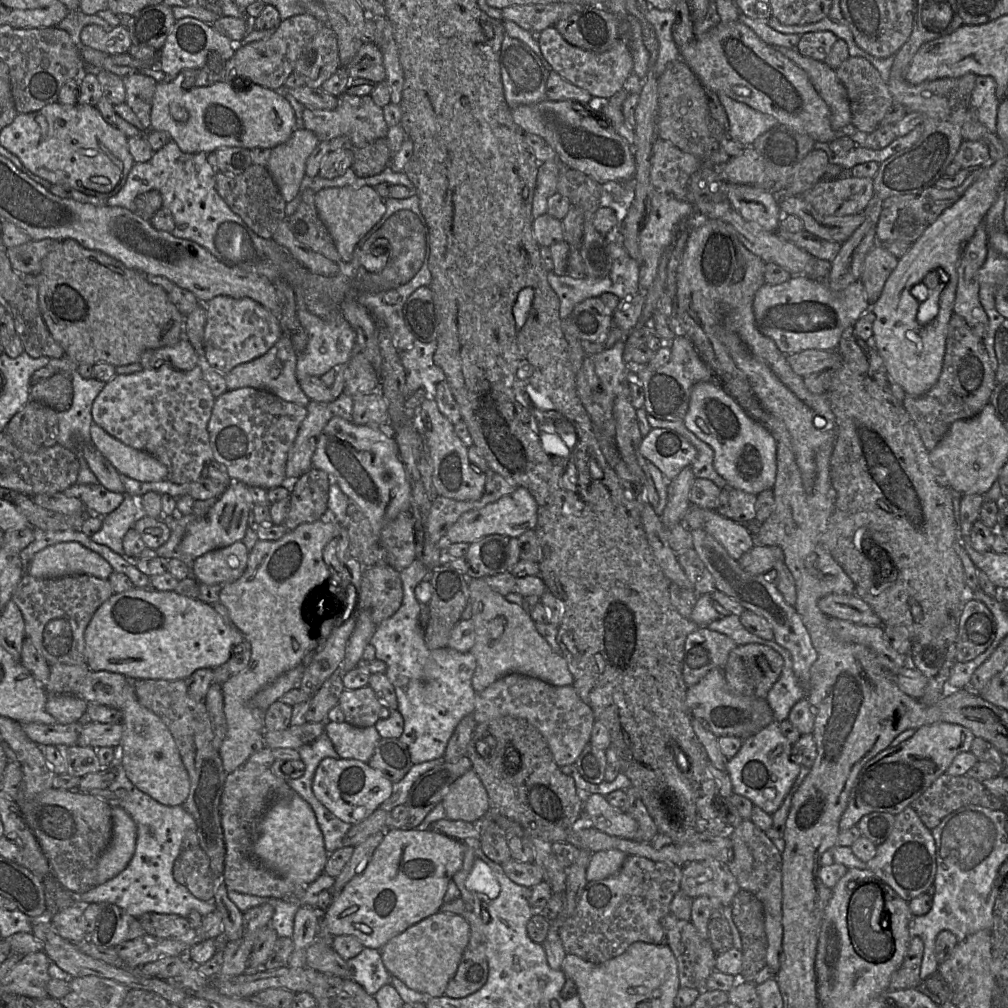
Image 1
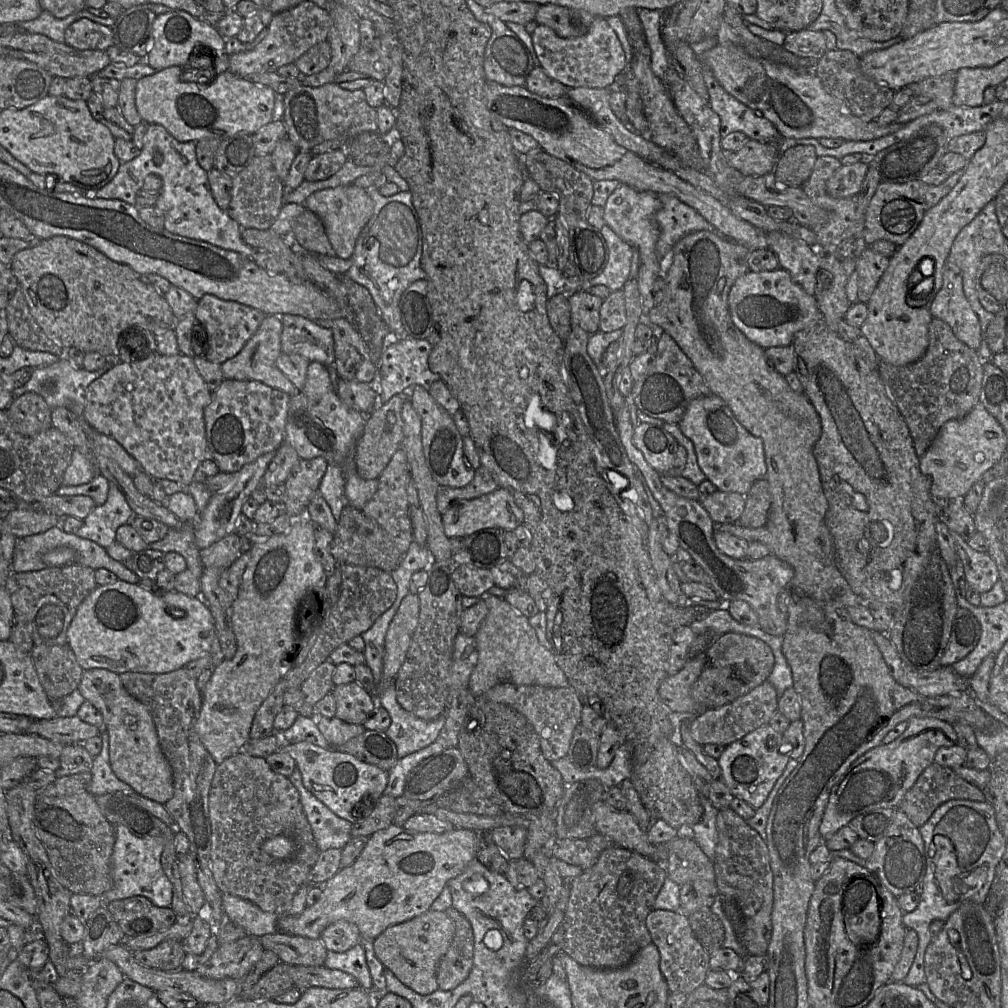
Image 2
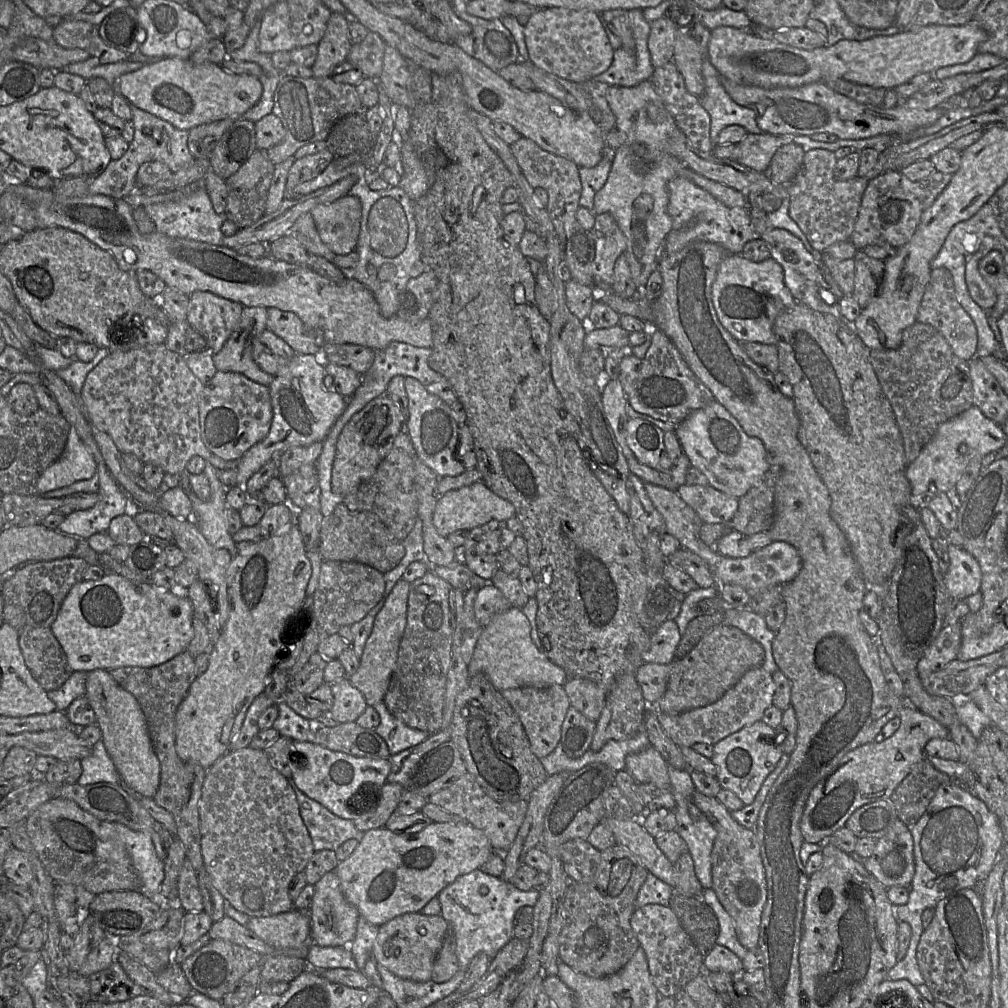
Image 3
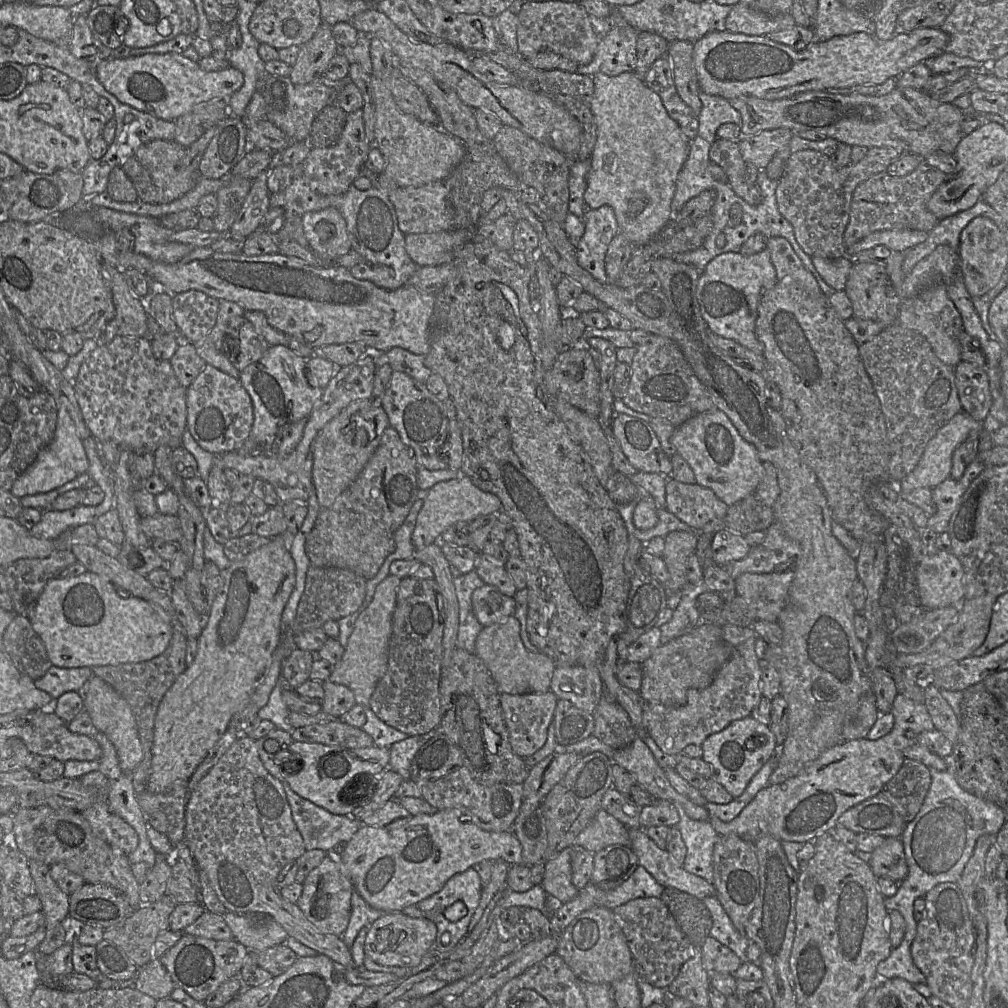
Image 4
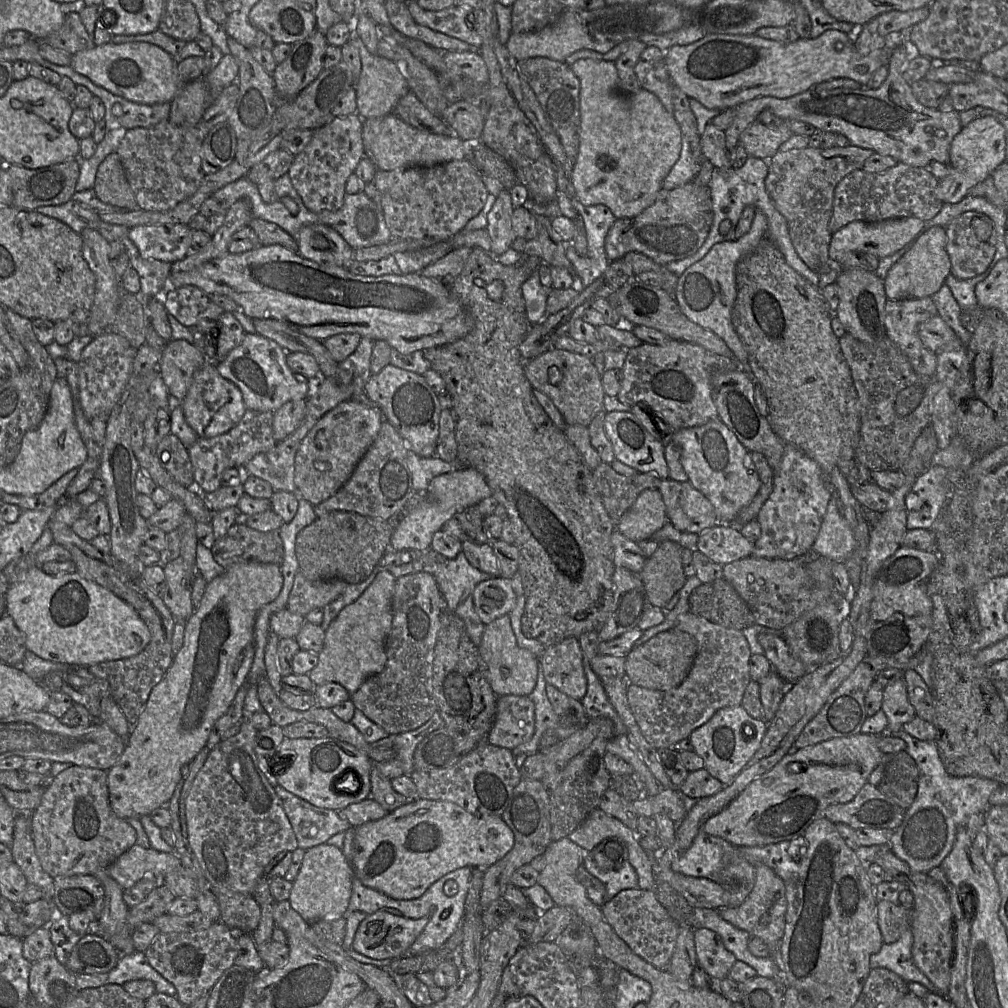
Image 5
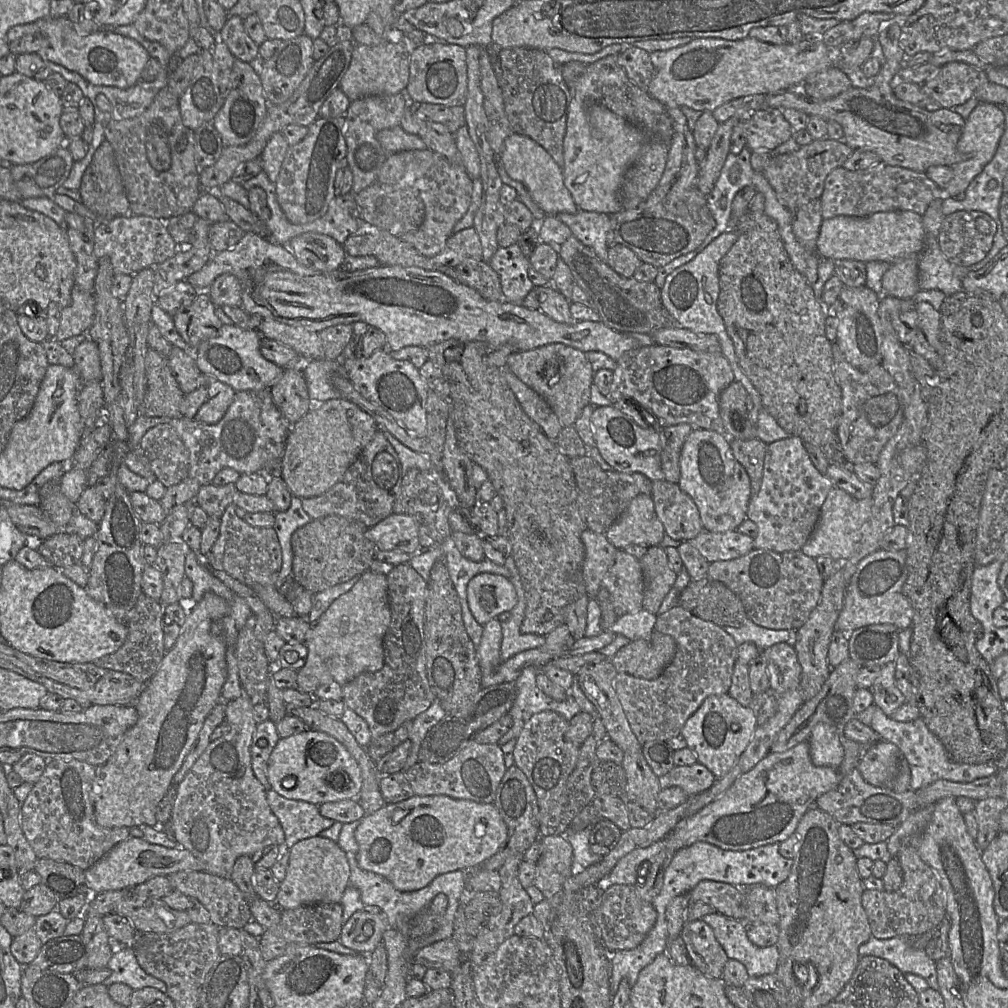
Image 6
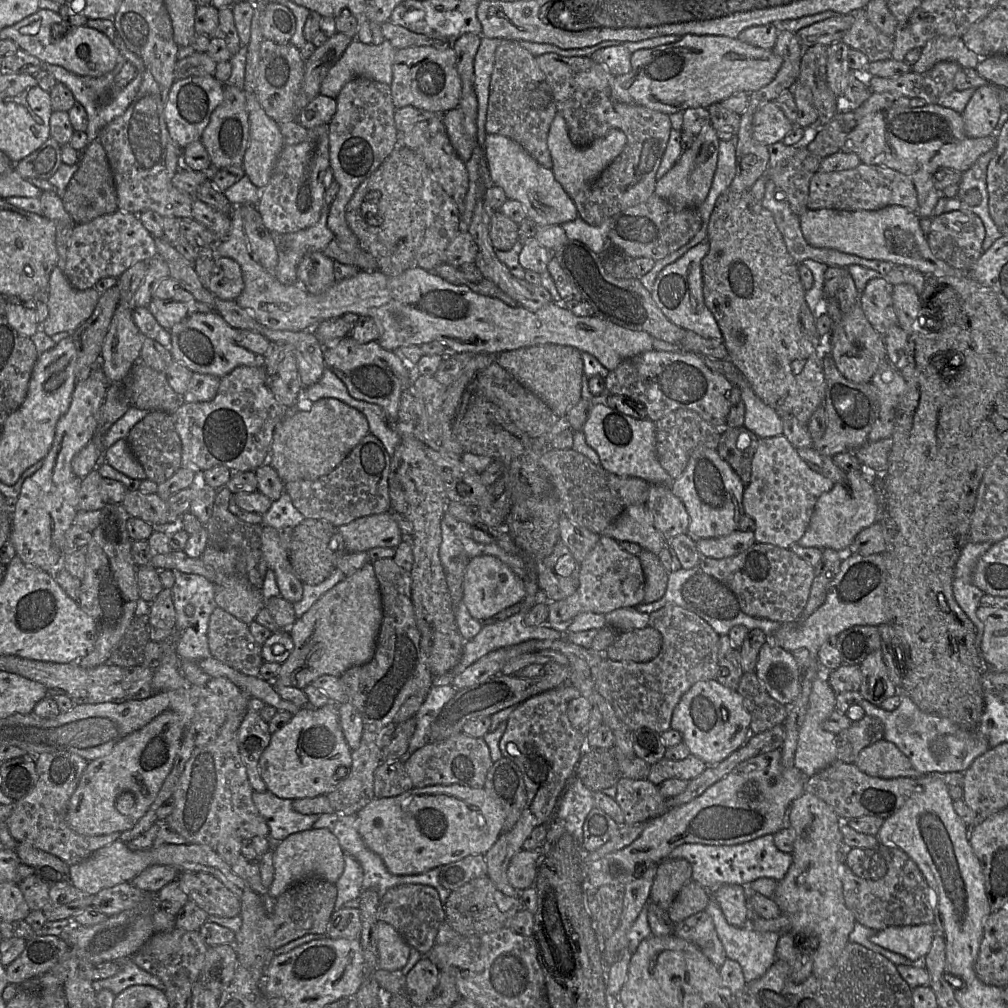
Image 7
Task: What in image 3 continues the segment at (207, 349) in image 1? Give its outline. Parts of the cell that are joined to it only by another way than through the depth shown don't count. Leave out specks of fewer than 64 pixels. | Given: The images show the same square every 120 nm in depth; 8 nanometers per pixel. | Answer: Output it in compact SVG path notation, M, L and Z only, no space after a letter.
M207 291L189 295L186 322L206 339L209 355L218 353L237 326L243 305Z

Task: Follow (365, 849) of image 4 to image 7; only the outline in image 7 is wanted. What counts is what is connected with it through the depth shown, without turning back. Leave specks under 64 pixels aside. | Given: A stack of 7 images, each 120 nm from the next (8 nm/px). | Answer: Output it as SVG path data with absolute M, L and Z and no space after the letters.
M460 784L412 788L398 796L374 798L357 814L358 832L365 845L378 854L394 875L422 874L469 855L485 855L503 832L505 811L484 788Z

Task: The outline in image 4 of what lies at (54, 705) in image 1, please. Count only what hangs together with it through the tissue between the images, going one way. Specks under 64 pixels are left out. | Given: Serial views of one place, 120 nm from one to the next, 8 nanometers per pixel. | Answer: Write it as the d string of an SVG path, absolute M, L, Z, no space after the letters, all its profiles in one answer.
M92 675L83 687L85 710L97 730L104 733L114 745L121 769L127 774L132 774L143 760L144 751L130 705L110 684L98 676Z

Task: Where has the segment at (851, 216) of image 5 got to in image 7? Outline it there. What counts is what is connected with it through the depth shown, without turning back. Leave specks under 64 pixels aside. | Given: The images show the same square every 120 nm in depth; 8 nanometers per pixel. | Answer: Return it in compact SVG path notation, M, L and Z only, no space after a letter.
M861 163L849 170L817 172L810 181L807 201L810 210L878 210L892 205L905 207L914 213L919 208L917 191L912 180L891 168Z

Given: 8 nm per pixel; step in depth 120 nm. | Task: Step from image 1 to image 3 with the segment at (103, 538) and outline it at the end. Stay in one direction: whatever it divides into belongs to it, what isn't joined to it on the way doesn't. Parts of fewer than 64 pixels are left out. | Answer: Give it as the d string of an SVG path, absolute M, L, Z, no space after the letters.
M104 462L97 463L96 473L99 476L98 502L90 509L76 510L65 516L54 531L87 540L94 534L106 533L113 518L133 510L132 501L120 489Z

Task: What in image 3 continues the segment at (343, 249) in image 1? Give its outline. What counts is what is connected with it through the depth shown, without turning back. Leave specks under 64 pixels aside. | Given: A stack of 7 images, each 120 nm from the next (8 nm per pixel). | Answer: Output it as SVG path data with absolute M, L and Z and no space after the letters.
M351 195L315 206L309 212L322 242L335 254L355 250L361 221L361 202Z

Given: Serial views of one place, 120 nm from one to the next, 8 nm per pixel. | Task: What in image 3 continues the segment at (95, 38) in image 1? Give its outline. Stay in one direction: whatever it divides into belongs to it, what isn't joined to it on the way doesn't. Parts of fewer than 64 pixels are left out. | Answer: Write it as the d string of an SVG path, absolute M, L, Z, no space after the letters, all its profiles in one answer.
M65 19L54 27L53 38L58 45L64 48L87 50L96 32L96 26L89 22Z

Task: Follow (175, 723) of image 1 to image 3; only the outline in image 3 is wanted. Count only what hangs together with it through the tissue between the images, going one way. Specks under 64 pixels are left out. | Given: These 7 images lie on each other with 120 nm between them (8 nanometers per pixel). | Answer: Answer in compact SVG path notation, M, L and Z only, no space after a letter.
M185 650L158 666L150 668L120 667L108 671L121 687L130 692L137 699L145 715L153 749L161 766L159 788L152 799L157 805L165 808L172 814L176 823L175 836L181 840L185 847L186 859L192 863L192 866L196 872L203 870L204 860L201 851L202 835L200 830L199 801L202 794L203 782L207 774L207 769L200 764L183 761L178 756L175 749L176 712L179 705L186 697L191 684L197 677L194 658L190 655L188 650Z

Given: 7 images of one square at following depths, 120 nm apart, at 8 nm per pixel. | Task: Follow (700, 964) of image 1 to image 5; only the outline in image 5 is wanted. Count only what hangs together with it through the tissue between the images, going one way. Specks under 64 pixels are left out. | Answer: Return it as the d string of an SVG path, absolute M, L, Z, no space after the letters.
M623 890L608 900L601 909L606 921L633 953L657 969L667 969L675 948L679 925L658 901L655 890Z

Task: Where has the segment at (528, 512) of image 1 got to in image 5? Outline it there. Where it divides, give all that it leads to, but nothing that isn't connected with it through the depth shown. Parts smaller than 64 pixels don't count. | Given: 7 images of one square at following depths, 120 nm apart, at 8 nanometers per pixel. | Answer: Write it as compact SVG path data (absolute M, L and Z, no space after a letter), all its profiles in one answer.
M457 467L453 472L434 477L427 488L427 493L426 499L393 529L389 546L391 549L395 551L429 549L433 535L441 530L449 519L493 494L484 476L470 467Z

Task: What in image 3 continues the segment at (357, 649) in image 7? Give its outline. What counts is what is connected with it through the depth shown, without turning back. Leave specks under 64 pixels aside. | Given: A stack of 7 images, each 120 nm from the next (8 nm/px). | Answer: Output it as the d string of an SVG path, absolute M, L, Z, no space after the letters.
M402 579L395 584L375 617L372 632L360 657L359 668L351 676L345 677L363 694L368 706L374 707L379 701L383 701L396 666L400 642L407 623L409 589L410 584Z

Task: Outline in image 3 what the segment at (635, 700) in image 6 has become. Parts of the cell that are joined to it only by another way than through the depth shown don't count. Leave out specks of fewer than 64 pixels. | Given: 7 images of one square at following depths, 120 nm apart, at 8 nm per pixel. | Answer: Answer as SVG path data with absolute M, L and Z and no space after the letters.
M763 666L748 670L739 682L716 702L678 715L659 713L658 722L664 732L680 748L697 743L714 745L744 727L762 721L765 710L773 705L775 683Z

